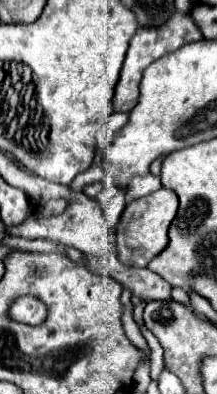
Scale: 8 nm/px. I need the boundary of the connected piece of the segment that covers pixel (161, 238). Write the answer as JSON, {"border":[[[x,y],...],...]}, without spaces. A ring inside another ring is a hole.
{"border":[[[158,189],[156,193],[150,193],[146,197],[134,199],[126,205],[120,223],[116,227],[116,251],[118,259],[124,265],[134,265],[134,267],[146,267],[152,257],[156,257],[168,243],[168,225],[176,217],[178,211],[178,197],[170,189]]]}

